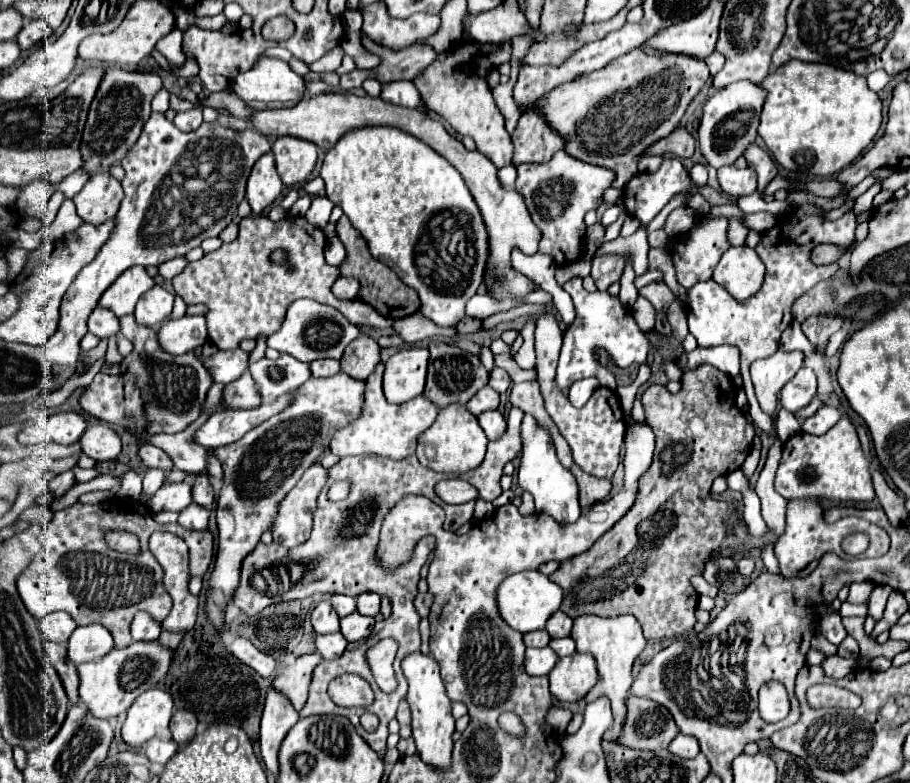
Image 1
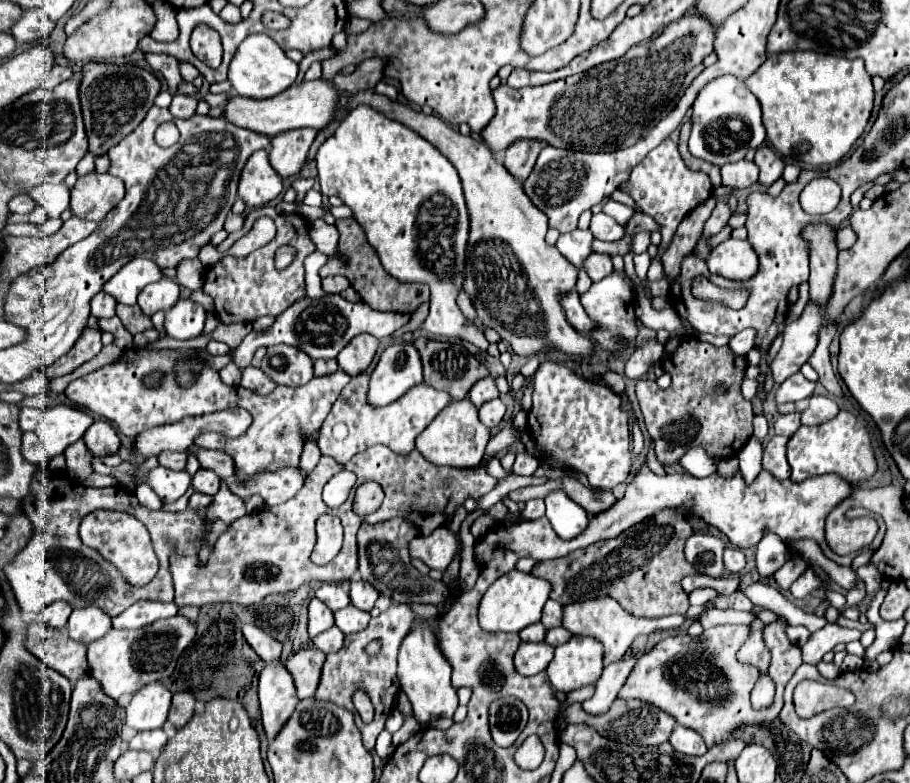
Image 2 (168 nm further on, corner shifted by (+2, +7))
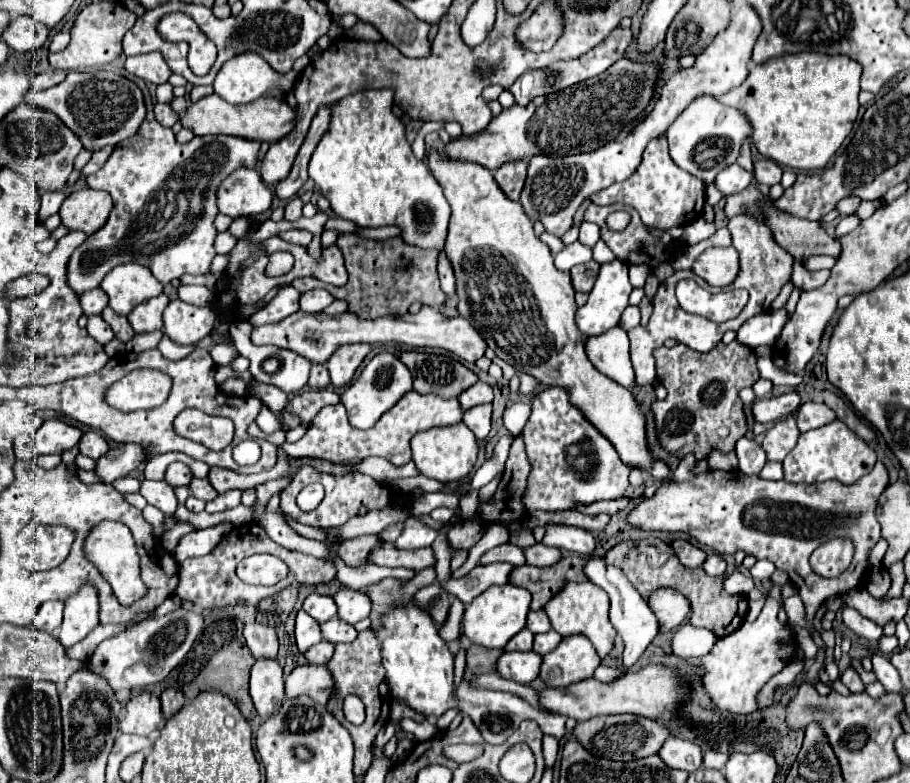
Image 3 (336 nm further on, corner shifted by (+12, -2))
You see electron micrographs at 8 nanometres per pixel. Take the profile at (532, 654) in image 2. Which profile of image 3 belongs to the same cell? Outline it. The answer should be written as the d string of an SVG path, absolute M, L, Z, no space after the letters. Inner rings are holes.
M504 652L498 658L498 674L518 684L530 684L538 678L542 656L536 652Z

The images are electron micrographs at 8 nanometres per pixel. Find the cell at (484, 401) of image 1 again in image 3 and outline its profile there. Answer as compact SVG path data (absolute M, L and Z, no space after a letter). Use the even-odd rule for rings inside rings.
M476 382L474 386L470 386L468 390L464 390L460 396L460 406L462 410L470 410L472 406L478 406L478 404L486 404L486 402L492 402L492 388L484 382Z

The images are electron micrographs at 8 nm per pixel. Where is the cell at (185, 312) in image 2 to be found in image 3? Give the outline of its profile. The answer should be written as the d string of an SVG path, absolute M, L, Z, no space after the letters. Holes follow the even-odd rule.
M172 300L166 306L162 320L164 320L164 334L172 342L180 346L188 346L200 342L204 336L212 332L216 314L210 306L198 308L182 300Z

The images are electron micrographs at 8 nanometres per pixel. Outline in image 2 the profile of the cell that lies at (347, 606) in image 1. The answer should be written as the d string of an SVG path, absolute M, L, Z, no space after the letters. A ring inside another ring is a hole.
M324 583L324 585L316 591L316 597L318 597L322 603L326 603L332 611L338 611L338 609L350 605L350 595L348 595L348 591L346 591L342 585L338 585L338 583Z

